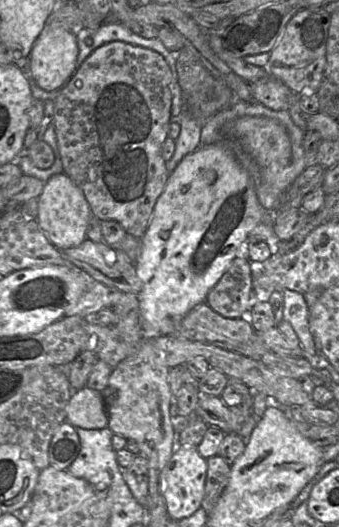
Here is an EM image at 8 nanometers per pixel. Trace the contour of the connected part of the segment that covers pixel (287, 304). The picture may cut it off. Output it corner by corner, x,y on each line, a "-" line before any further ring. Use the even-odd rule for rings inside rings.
284,290
284,320
289,322
297,334
306,354
321,357
321,349
315,341
309,325
309,307
303,294

